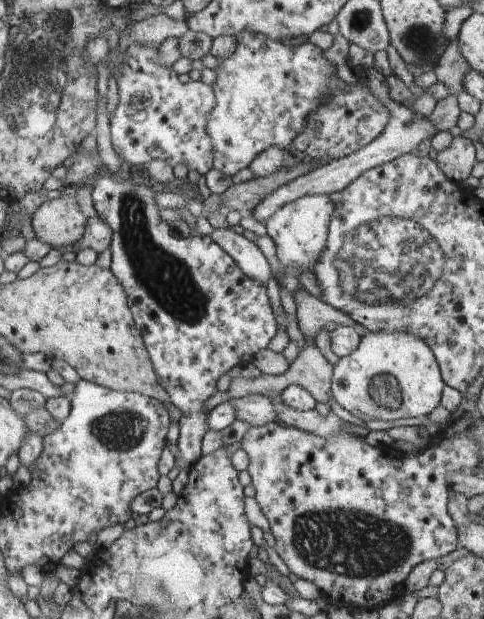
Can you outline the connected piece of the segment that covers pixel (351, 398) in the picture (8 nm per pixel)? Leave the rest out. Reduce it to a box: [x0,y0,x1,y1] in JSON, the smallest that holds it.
[332,330,446,420]

